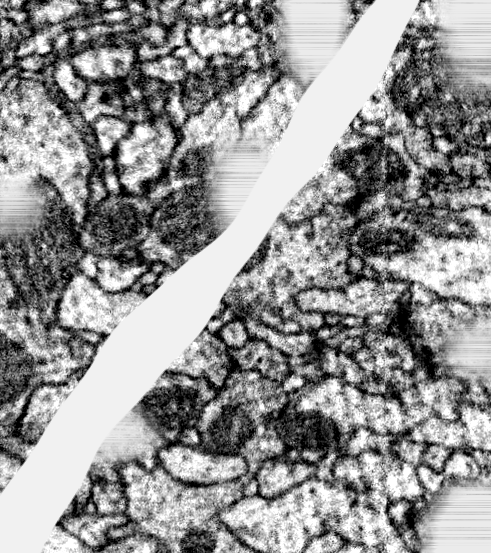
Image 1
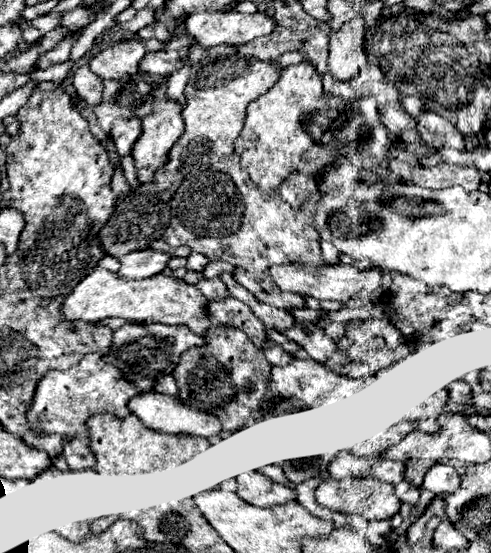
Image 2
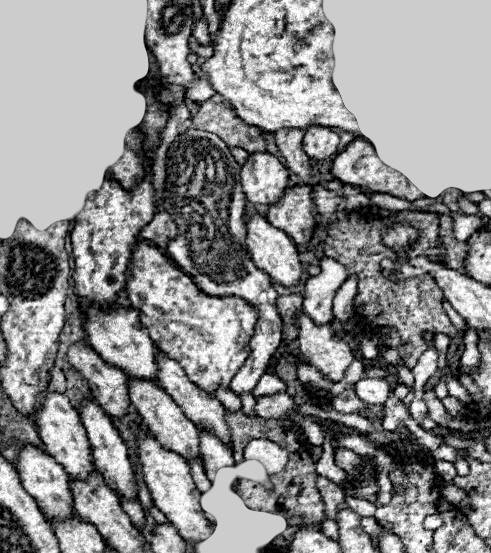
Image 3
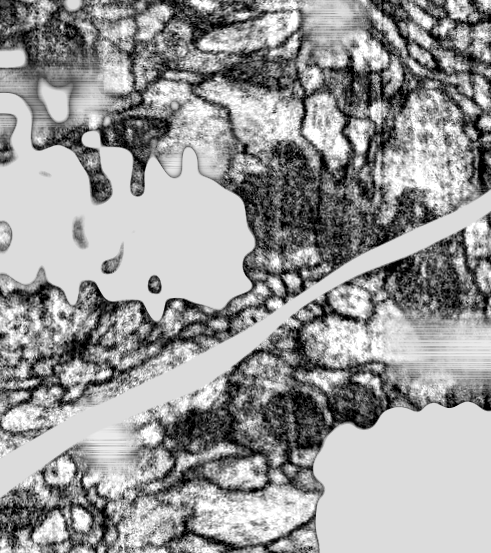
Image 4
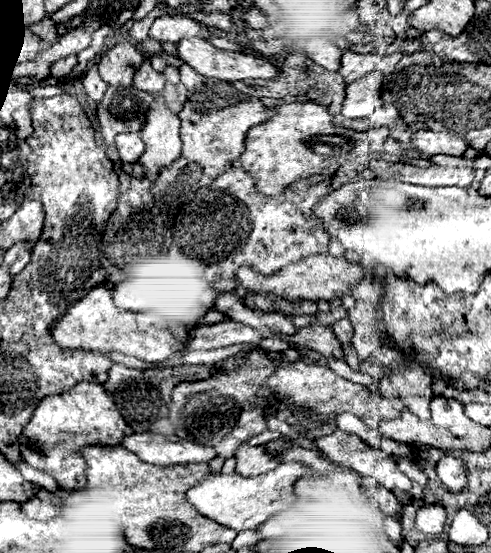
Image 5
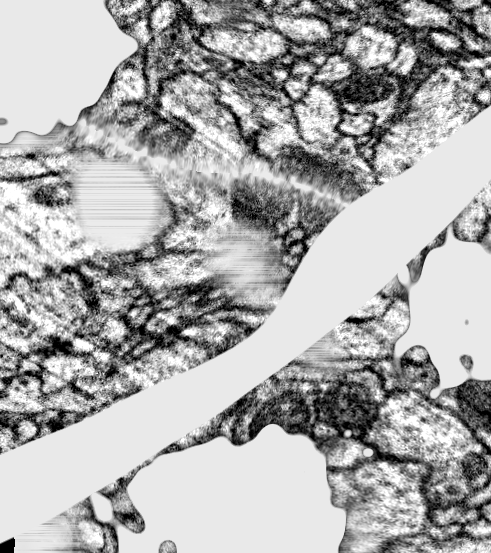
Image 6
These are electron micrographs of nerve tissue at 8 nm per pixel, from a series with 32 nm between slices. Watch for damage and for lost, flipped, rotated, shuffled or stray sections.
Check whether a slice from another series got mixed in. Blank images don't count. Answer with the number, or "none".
3

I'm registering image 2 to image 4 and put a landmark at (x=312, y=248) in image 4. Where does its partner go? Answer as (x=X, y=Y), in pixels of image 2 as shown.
(x=173, y=229)

